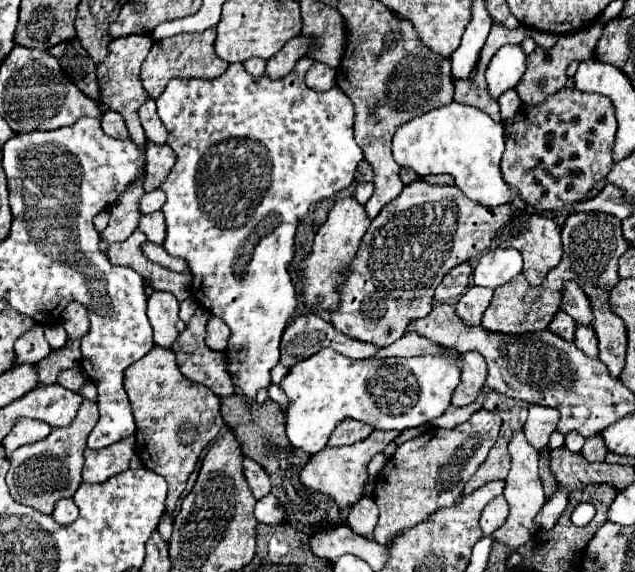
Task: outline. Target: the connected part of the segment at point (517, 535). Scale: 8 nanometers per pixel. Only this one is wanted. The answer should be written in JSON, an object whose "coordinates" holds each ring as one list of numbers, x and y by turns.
{"coordinates":[[517,432,513,436,513,442,509,444,509,454,511,454,513,462,511,462,511,472,505,480,505,492,503,492,503,496,509,504,509,516,507,516,505,524,499,530,495,530,491,536,493,536,493,540,505,544,511,552,515,552,519,546,529,542,529,538,533,534,533,518,545,504,545,494,543,494,541,480,539,480,539,472,537,472,539,452,527,442,523,432]]}

